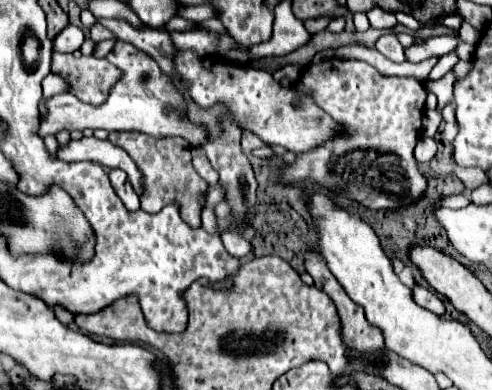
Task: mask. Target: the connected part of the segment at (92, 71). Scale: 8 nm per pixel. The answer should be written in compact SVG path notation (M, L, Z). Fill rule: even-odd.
M56 50L52 54L50 70L70 84L70 94L88 104L104 102L108 90L112 88L116 78L120 78L120 70L114 68L106 58L74 58L72 54L60 54Z

